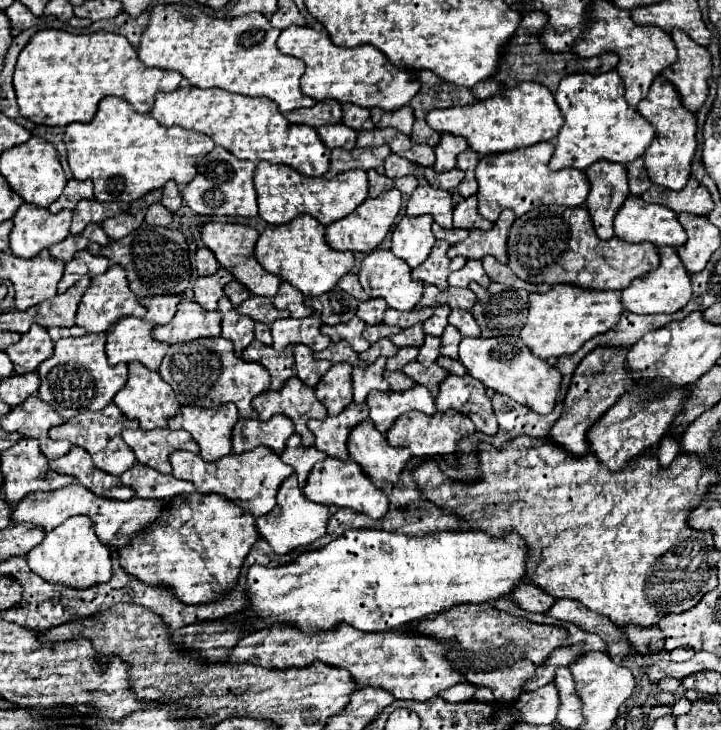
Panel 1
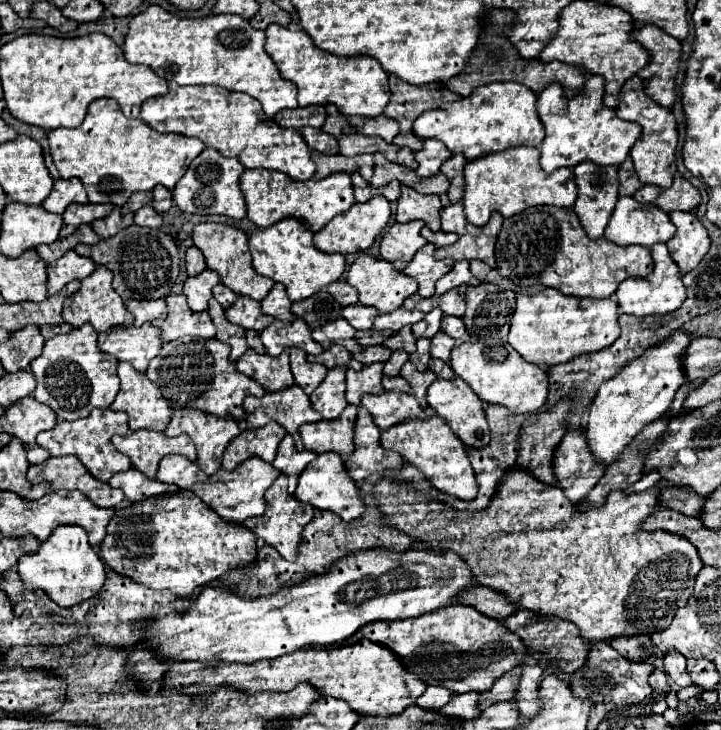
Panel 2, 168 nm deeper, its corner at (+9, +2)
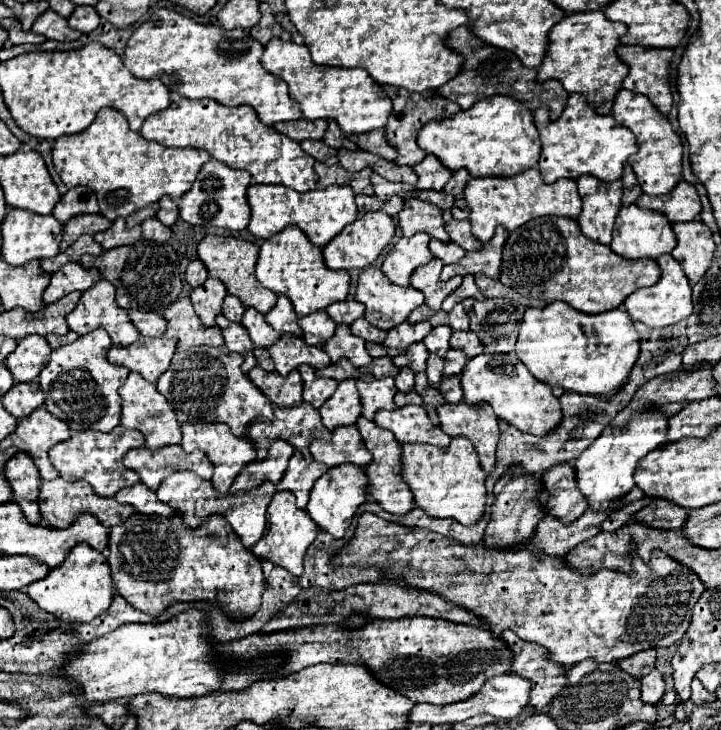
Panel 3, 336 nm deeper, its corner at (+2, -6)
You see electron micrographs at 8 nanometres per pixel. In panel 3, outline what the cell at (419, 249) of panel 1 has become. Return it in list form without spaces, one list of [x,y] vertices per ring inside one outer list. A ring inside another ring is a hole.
[[[415,233],[413,237],[401,237],[397,245],[387,253],[381,271],[395,285],[409,285],[411,273],[433,259],[429,251],[429,235]]]

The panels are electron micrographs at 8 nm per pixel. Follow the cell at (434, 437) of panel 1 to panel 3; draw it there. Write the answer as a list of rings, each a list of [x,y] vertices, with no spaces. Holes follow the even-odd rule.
[[[455,437],[451,439],[451,445],[447,449],[413,443],[405,443],[401,447],[403,447],[403,477],[415,495],[417,507],[421,507],[429,517],[455,519],[463,525],[473,525],[483,517],[487,501],[485,489],[487,475],[469,439]]]

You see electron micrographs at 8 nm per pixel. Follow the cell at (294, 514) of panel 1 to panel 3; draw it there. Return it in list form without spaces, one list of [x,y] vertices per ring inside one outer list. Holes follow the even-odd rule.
[[[279,491],[279,493],[275,493],[275,497],[267,509],[267,531],[251,551],[253,551],[253,555],[257,555],[257,559],[271,561],[273,565],[287,569],[293,577],[299,577],[303,573],[305,551],[315,541],[317,533],[319,533],[319,527],[313,523],[313,519],[309,519],[307,511],[303,511],[295,505],[293,493]]]

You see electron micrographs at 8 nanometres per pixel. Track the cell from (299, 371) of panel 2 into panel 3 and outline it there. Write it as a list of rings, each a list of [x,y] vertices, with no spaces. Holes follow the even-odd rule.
[[[301,365],[299,373],[303,377],[303,401],[311,403],[319,409],[337,389],[337,381],[331,377],[317,377],[315,369],[309,365]]]

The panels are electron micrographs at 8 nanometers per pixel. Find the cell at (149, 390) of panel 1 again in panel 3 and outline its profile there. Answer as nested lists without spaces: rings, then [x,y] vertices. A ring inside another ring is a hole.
[[[131,373],[121,387],[123,397],[123,413],[121,413],[121,425],[125,429],[137,429],[145,435],[145,447],[159,449],[165,445],[179,445],[181,443],[181,425],[175,419],[173,409],[169,407],[167,399],[157,391],[157,387],[149,381],[145,381],[141,375]]]

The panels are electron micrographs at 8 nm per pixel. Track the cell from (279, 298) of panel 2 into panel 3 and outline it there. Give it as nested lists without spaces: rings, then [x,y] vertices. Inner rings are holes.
[[[283,295],[277,299],[275,307],[265,315],[267,323],[279,331],[279,333],[289,333],[289,335],[297,335],[297,337],[303,337],[303,331],[301,327],[297,325],[297,313],[293,311],[289,299],[285,299]]]

